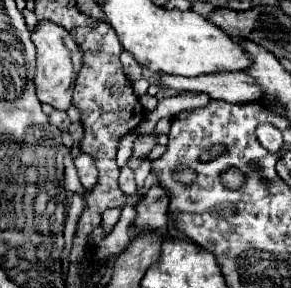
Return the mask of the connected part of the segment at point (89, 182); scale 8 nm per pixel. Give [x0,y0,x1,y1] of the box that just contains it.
[73,151,99,189]

